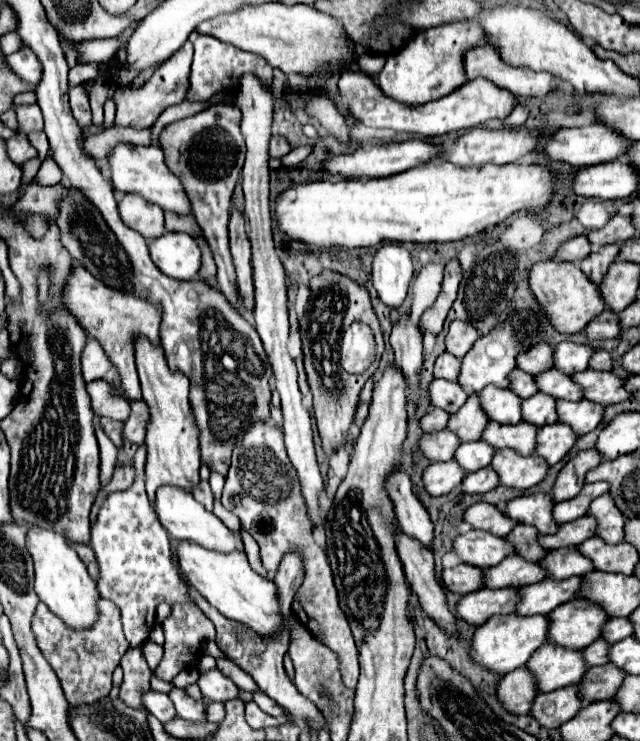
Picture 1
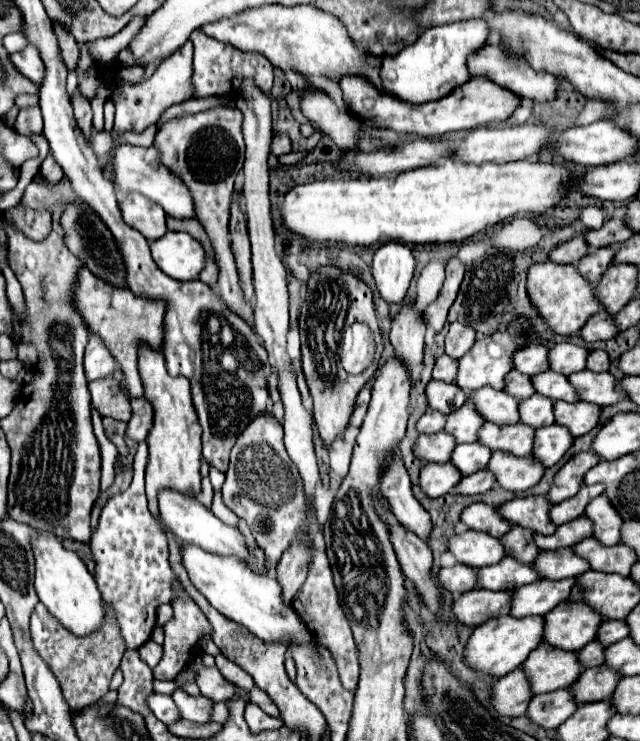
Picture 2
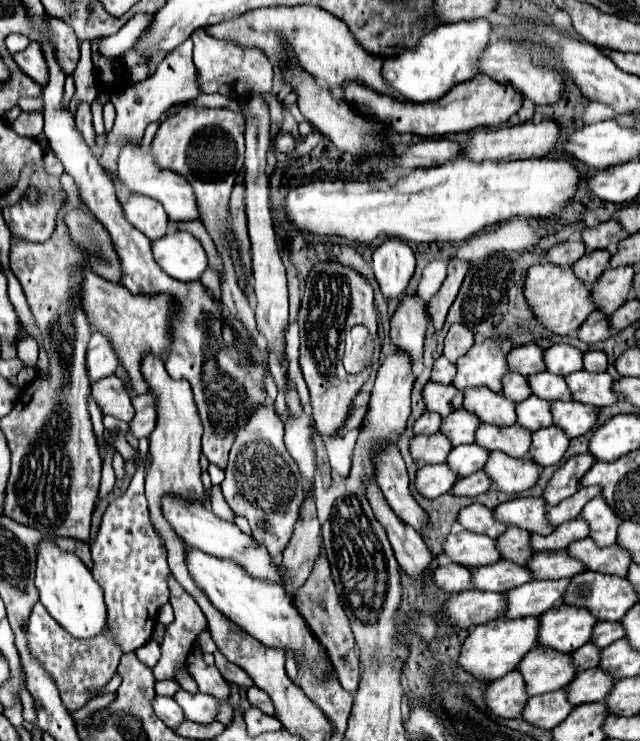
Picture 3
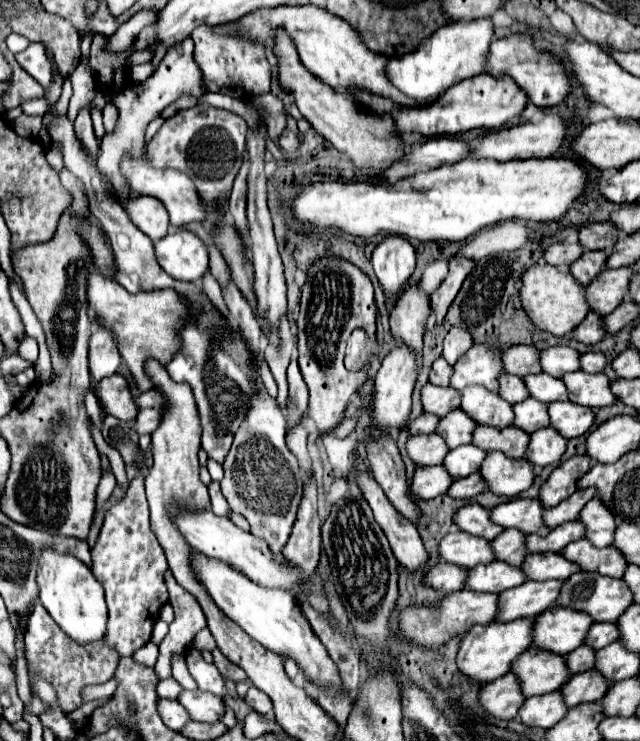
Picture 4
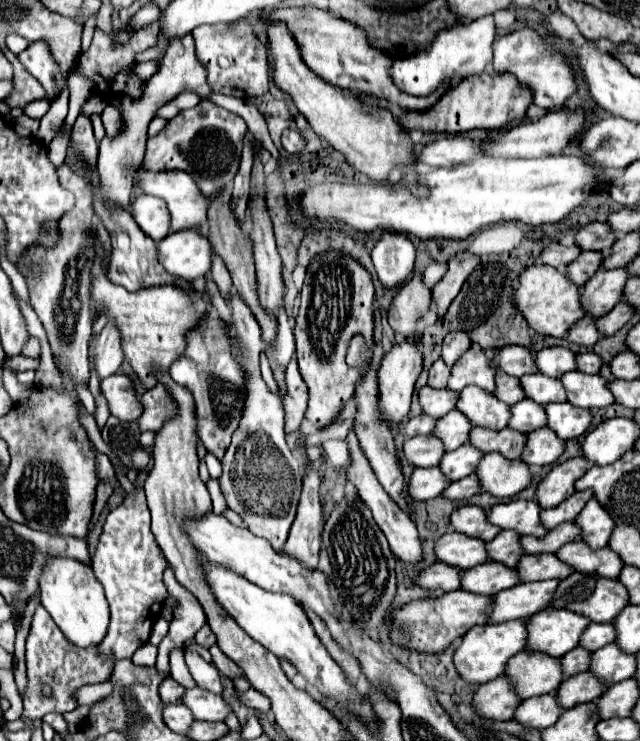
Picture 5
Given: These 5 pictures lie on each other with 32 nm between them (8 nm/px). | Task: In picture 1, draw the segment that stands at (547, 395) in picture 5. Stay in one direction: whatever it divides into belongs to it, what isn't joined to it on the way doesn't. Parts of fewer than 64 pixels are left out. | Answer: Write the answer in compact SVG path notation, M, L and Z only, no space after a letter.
M550 368L548 372L542 372L538 374L536 378L536 386L540 392L556 398L556 400L582 400L582 390L578 384L572 382L570 376L566 376L564 372L560 370L554 370Z

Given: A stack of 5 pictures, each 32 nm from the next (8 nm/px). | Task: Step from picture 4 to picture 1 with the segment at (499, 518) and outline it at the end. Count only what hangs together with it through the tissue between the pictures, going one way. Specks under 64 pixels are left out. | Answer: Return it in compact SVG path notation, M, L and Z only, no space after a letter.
M530 494L508 502L504 514L516 520L518 524L534 526L540 534L556 534L558 524L552 518L552 508L554 502L548 494Z

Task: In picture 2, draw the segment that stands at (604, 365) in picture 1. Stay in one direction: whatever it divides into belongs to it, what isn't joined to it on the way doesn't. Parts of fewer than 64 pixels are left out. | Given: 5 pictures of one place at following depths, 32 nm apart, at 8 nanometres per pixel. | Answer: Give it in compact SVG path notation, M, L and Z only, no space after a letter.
M594 350L588 354L588 360L586 360L588 370L602 372L602 370L608 370L608 366L610 366L610 360L608 360L608 354L604 350Z

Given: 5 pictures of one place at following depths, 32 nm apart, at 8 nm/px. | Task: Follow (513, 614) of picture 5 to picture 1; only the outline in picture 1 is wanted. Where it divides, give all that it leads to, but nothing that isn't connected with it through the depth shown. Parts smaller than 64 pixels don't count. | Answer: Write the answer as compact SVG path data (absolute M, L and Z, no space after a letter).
M572 576L566 580L540 580L540 584L528 584L528 588L520 590L520 600L514 614L532 616L532 614L550 614L556 606L574 598L580 590L580 576Z

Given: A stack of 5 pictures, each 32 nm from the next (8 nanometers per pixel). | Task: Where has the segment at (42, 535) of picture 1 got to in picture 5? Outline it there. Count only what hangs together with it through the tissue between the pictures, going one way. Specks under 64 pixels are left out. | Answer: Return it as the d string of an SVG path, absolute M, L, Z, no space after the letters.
M48 556L40 576L40 592L42 592L42 606L48 610L48 614L52 616L52 620L56 622L56 626L62 630L62 634L68 638L70 644L76 644L78 648L88 648L98 646L104 640L104 636L108 634L110 610L104 598L102 584L96 580L88 564L82 564L74 558Z

